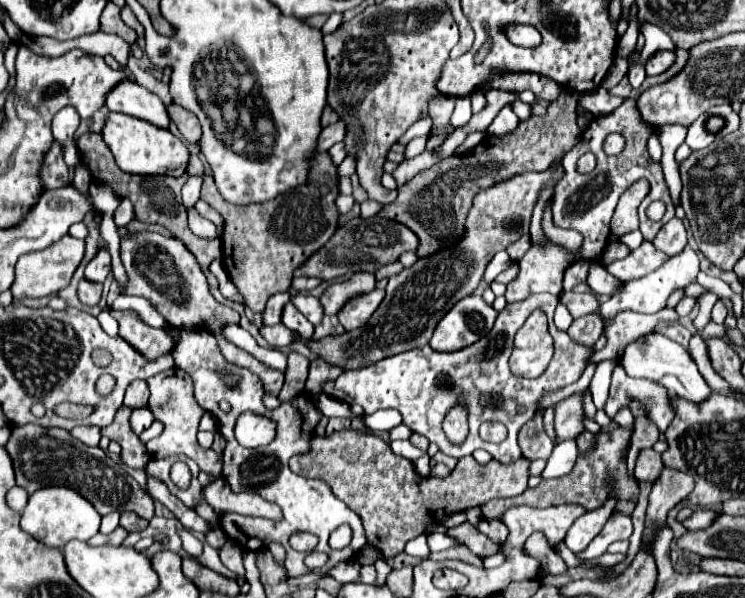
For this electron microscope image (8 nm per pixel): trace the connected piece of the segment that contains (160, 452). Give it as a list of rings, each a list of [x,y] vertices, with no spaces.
[[[173,367],[173,373],[171,371],[161,373],[161,375],[149,377],[146,381],[149,391],[151,391],[149,409],[153,411],[155,419],[159,419],[165,425],[163,433],[157,439],[151,439],[147,443],[147,451],[149,451],[151,459],[165,459],[169,455],[183,453],[189,459],[193,459],[201,467],[201,471],[207,471],[211,475],[221,475],[221,465],[223,465],[221,457],[211,449],[201,449],[199,443],[197,443],[197,427],[199,427],[199,419],[205,411],[199,407],[199,403],[193,397],[191,377],[183,369]]]

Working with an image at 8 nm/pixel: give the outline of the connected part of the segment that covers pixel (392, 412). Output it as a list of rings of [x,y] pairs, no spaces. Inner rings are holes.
[[[381,409],[375,411],[373,415],[365,417],[365,425],[377,431],[389,431],[391,427],[401,423],[401,413],[397,409]]]

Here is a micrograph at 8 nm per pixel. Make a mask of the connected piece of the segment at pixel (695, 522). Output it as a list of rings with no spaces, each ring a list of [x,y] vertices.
[[[697,509],[689,519],[685,519],[683,527],[687,527],[689,531],[693,531],[693,529],[705,529],[715,517],[717,517],[717,513],[713,513],[711,509]]]

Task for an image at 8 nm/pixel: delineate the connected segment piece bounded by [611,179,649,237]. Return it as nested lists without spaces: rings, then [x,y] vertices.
[[[645,179],[633,183],[619,199],[617,209],[613,213],[611,219],[611,233],[621,237],[625,233],[631,233],[635,229],[639,229],[639,217],[637,217],[637,207],[641,205],[641,201],[645,199],[645,195],[649,193],[649,183]]]

